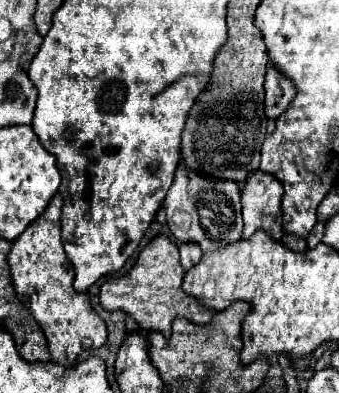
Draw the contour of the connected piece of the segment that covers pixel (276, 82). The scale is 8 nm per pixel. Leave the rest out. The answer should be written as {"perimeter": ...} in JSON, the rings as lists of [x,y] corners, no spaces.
{"perimeter":[[[269,66],[267,78],[265,78],[265,108],[267,108],[265,112],[267,112],[267,116],[269,118],[281,116],[295,96],[297,96],[295,84],[283,72],[279,72],[275,66]]]}

